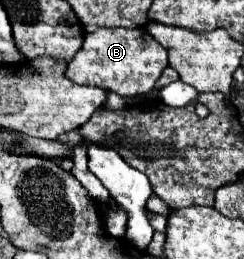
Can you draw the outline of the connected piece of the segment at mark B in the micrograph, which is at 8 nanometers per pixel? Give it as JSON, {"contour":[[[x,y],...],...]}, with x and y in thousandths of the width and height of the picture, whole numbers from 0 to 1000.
{"contour":[[[402,108],[344,139],[336,193],[270,255],[270,301],[344,332],[402,332],[492,371],[557,371],[623,347],[664,270],[689,255],[689,201],[574,108]]]}

